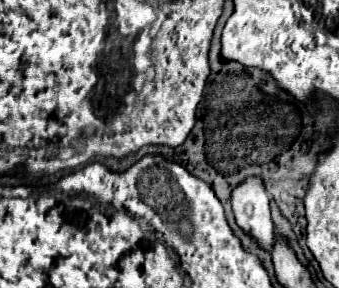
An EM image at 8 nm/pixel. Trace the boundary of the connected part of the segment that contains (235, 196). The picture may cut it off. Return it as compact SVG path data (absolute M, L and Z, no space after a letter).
M249 176L233 188L231 204L237 224L259 240L265 250L273 246L273 222L269 212L269 194L261 176Z

